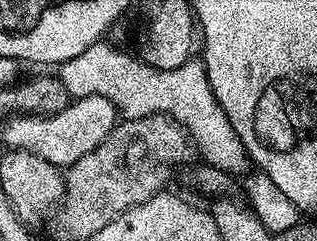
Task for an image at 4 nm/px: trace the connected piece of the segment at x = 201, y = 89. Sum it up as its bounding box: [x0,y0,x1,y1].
[58,40,250,171]

